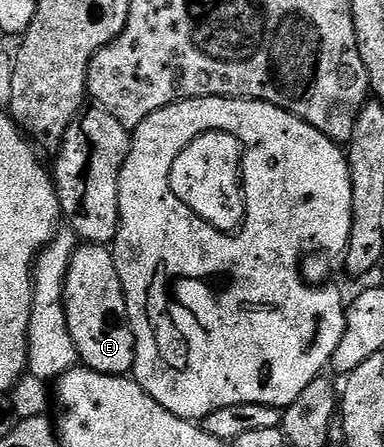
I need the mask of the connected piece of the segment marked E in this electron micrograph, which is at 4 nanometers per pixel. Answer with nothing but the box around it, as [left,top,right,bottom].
[63,243,135,375]

